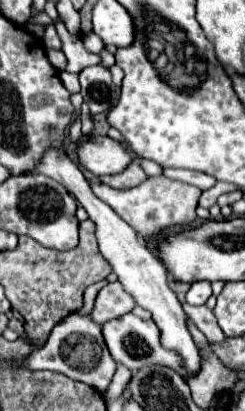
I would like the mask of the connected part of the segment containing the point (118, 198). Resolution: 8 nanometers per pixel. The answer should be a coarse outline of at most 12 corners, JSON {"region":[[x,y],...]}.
{"region":[[154,176],[90,188],[140,236],[196,220],[202,190]]}

